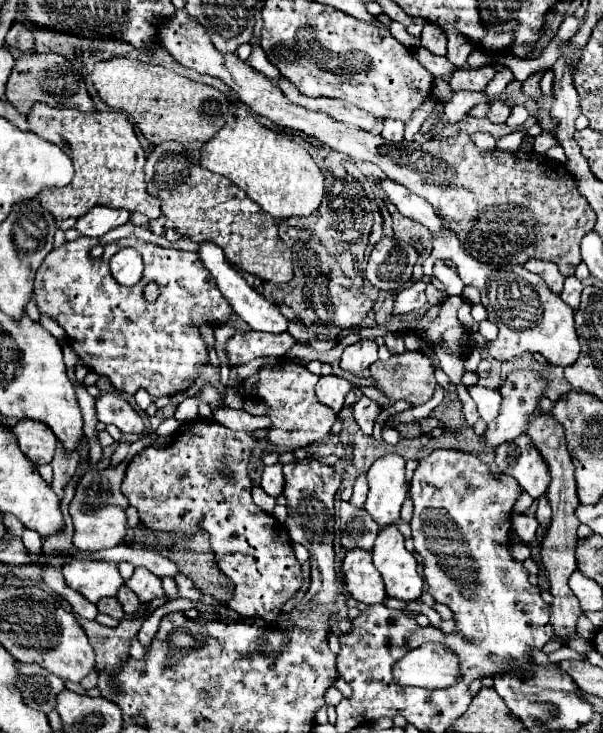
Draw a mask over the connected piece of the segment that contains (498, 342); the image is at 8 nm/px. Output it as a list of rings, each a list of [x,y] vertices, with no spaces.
[[[382,176],[380,184],[388,200],[400,210],[400,214],[412,220],[418,220],[434,236],[434,250],[424,262],[424,274],[432,272],[434,260],[438,258],[452,260],[458,268],[458,276],[462,278],[462,282],[472,284],[480,290],[482,304],[488,312],[488,318],[500,330],[498,338],[487,343],[485,348],[488,354],[492,354],[492,357],[498,361],[507,361],[518,354],[532,352],[532,354],[542,354],[550,364],[562,366],[562,368],[576,362],[580,354],[580,344],[578,344],[578,336],[574,330],[574,310],[566,306],[566,302],[558,294],[552,294],[538,274],[530,274],[524,266],[512,266],[510,272],[506,272],[506,270],[498,270],[494,266],[486,266],[474,260],[462,248],[454,232],[442,226],[442,220],[434,214],[434,208],[428,202],[424,202],[424,198],[412,194],[410,190],[406,190],[406,186],[390,180],[388,176]]]

